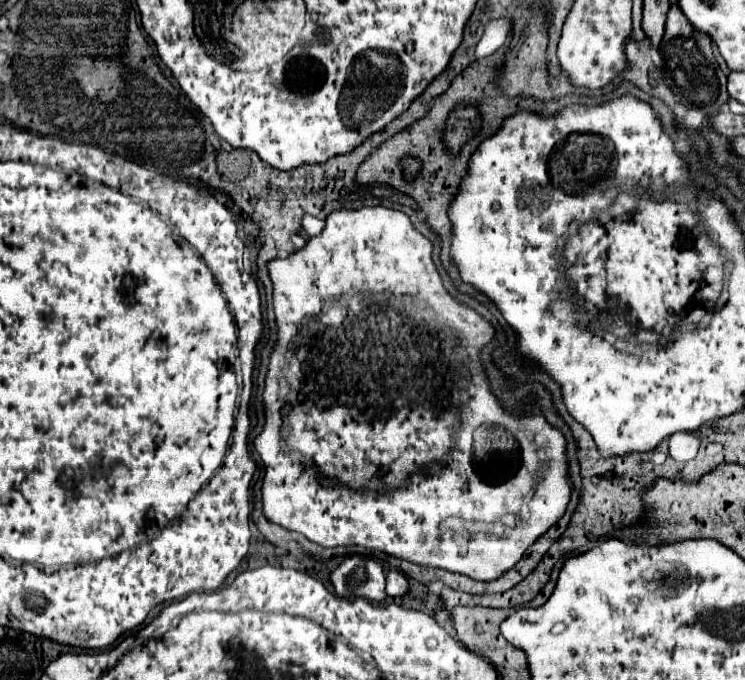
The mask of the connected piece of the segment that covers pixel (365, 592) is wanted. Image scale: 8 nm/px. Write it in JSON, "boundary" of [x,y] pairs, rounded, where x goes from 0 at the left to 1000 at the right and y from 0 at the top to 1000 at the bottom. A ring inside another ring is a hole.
{"boundary":[[[474,816],[463,822],[447,843],[444,857],[450,872],[460,881],[517,884],[517,837],[509,825],[493,816]]]}

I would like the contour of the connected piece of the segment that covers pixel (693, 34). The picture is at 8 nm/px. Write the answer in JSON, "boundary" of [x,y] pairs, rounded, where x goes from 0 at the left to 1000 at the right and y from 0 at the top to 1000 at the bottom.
{"boundary":[[[901,7],[898,13],[885,78],[890,84],[890,110],[906,140],[906,149],[922,160],[938,160],[946,169],[960,169],[968,163],[968,157],[979,149],[979,137],[973,107],[965,104],[965,93],[957,84],[954,57],[952,51],[930,43],[909,7]]]}

